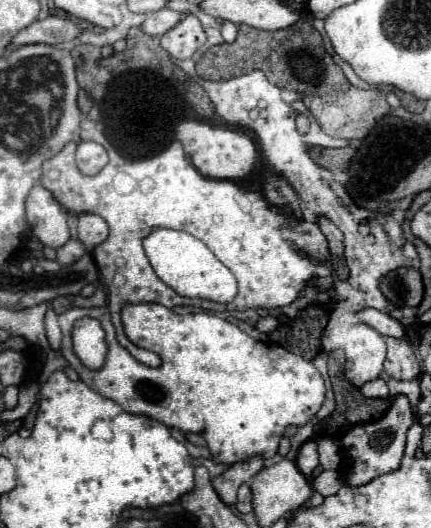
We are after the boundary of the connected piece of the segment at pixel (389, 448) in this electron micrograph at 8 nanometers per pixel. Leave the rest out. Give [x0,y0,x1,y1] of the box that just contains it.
[342,396,414,486]

